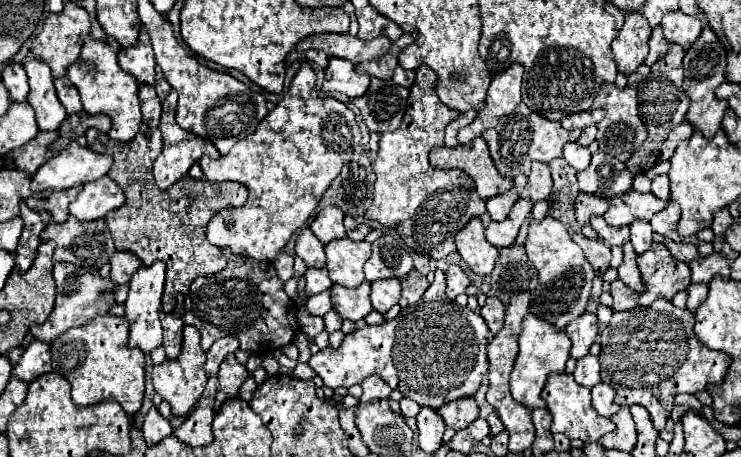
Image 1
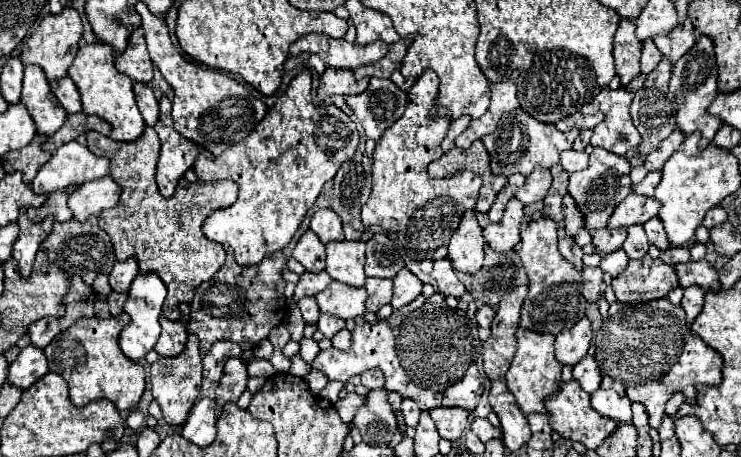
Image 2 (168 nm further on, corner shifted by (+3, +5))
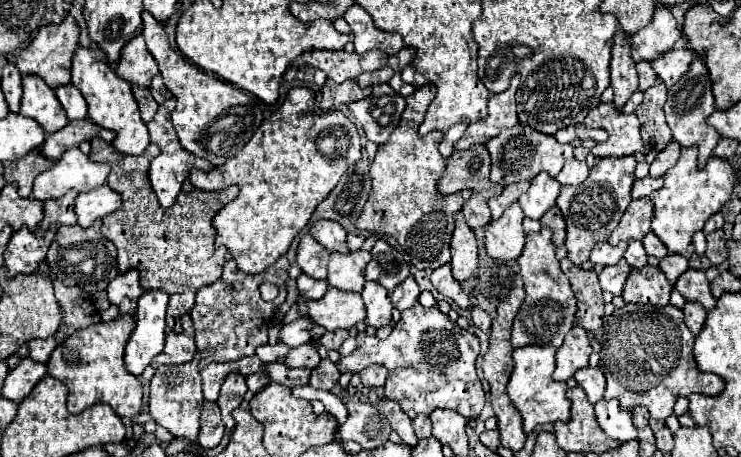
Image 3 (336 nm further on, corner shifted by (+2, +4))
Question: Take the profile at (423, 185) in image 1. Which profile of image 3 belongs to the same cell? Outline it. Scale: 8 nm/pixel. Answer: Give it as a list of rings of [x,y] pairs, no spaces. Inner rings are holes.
[[[426,84],[406,98],[408,104],[398,128],[394,128],[386,144],[378,146],[378,154],[372,160],[370,168],[372,192],[356,222],[360,230],[370,230],[396,238],[398,244],[410,254],[412,264],[422,270],[424,268],[434,270],[450,262],[450,238],[454,230],[454,214],[472,194],[462,190],[456,194],[442,196],[436,190],[436,178],[444,170],[444,158],[438,152],[438,144],[444,134],[442,132],[430,132],[426,136],[418,134],[418,126],[422,124],[426,108],[434,100],[434,96],[436,96],[434,84]]]

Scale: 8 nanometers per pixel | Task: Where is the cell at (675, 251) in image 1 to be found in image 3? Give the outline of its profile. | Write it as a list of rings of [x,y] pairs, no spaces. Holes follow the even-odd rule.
[[[668,254],[666,258],[660,260],[660,270],[666,274],[666,278],[668,278],[672,284],[676,282],[676,278],[678,278],[682,272],[686,272],[686,268],[688,268],[688,258],[684,258],[684,256],[680,256],[680,254]]]

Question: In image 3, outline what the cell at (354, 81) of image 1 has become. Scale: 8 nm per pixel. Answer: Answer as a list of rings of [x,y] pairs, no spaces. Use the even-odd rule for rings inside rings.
[[[326,80],[324,88],[322,88],[322,102],[320,102],[320,110],[328,112],[334,106],[340,104],[348,104],[348,102],[356,102],[366,98],[370,92],[360,88],[354,80],[346,80],[346,84],[334,84],[334,80]]]

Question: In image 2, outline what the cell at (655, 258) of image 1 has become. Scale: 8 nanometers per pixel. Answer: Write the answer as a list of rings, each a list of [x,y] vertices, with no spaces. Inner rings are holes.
[[[645,255],[639,261],[629,261],[621,277],[613,279],[613,291],[621,303],[643,303],[667,297],[667,293],[679,287],[677,273],[661,259]]]

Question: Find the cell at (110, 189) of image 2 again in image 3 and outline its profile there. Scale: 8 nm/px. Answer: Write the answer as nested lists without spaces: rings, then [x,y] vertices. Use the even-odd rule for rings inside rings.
[[[108,184],[90,190],[90,192],[80,192],[76,196],[76,216],[78,224],[82,228],[90,228],[96,218],[102,218],[106,214],[116,212],[122,206],[122,198],[118,192],[114,192]]]

